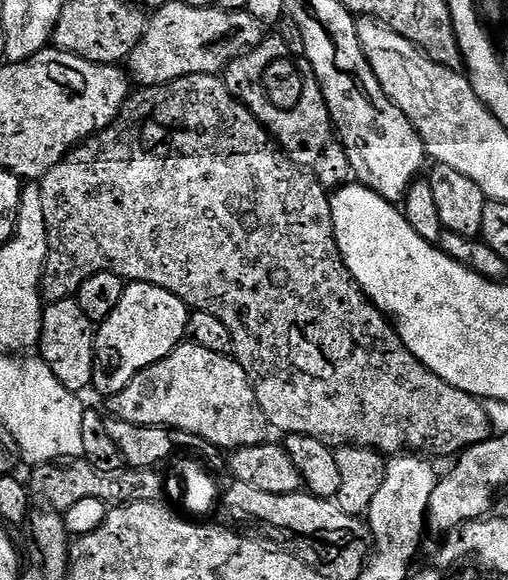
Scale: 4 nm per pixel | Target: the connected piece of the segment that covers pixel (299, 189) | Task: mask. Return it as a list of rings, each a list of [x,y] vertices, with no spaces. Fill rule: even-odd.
[[[197,73],[196,75],[182,77],[178,81],[173,81],[170,85],[150,87],[145,91],[138,92],[133,94],[133,103],[127,104],[126,108],[122,110],[118,120],[113,121],[108,128],[102,129],[99,133],[95,133],[93,137],[89,137],[88,140],[82,142],[77,149],[71,152],[70,156],[67,157],[65,161],[62,161],[56,167],[52,167],[46,172],[45,177],[41,178],[40,189],[41,192],[45,194],[45,203],[48,206],[49,212],[49,224],[52,226],[52,260],[46,267],[44,282],[44,297],[47,302],[53,303],[73,298],[75,294],[77,294],[78,288],[88,279],[92,279],[92,275],[105,273],[109,270],[109,272],[116,274],[116,276],[130,283],[135,281],[146,281],[150,285],[155,285],[161,289],[167,289],[169,293],[179,297],[179,299],[191,310],[207,313],[208,315],[216,315],[216,319],[220,319],[220,323],[224,323],[224,327],[228,327],[228,331],[232,335],[232,339],[236,346],[236,359],[242,364],[244,371],[250,375],[250,381],[254,385],[254,390],[258,396],[258,402],[264,411],[267,422],[269,422],[277,432],[279,429],[280,432],[286,433],[285,435],[317,437],[319,439],[324,439],[326,444],[331,447],[355,445],[356,447],[364,447],[365,449],[375,449],[377,453],[383,455],[402,455],[409,451],[414,455],[431,455],[430,453],[434,453],[433,456],[435,458],[460,455],[465,449],[471,449],[472,446],[479,445],[488,440],[492,435],[492,414],[489,408],[487,408],[479,398],[468,395],[456,387],[452,387],[452,383],[444,383],[444,379],[440,379],[440,375],[436,375],[428,367],[424,367],[424,363],[420,363],[420,359],[416,359],[416,355],[412,355],[412,351],[408,351],[408,347],[404,347],[404,343],[400,339],[397,328],[391,324],[386,314],[381,313],[381,311],[370,301],[370,298],[366,296],[365,291],[354,282],[354,277],[348,271],[348,267],[340,255],[340,247],[336,243],[332,207],[330,206],[331,194],[328,192],[327,186],[323,185],[313,176],[310,176],[305,169],[297,165],[292,158],[288,157],[282,149],[276,147],[275,139],[271,136],[269,130],[250,113],[249,107],[242,104],[241,101],[234,97],[232,91],[225,85],[221,76],[212,73]]]

